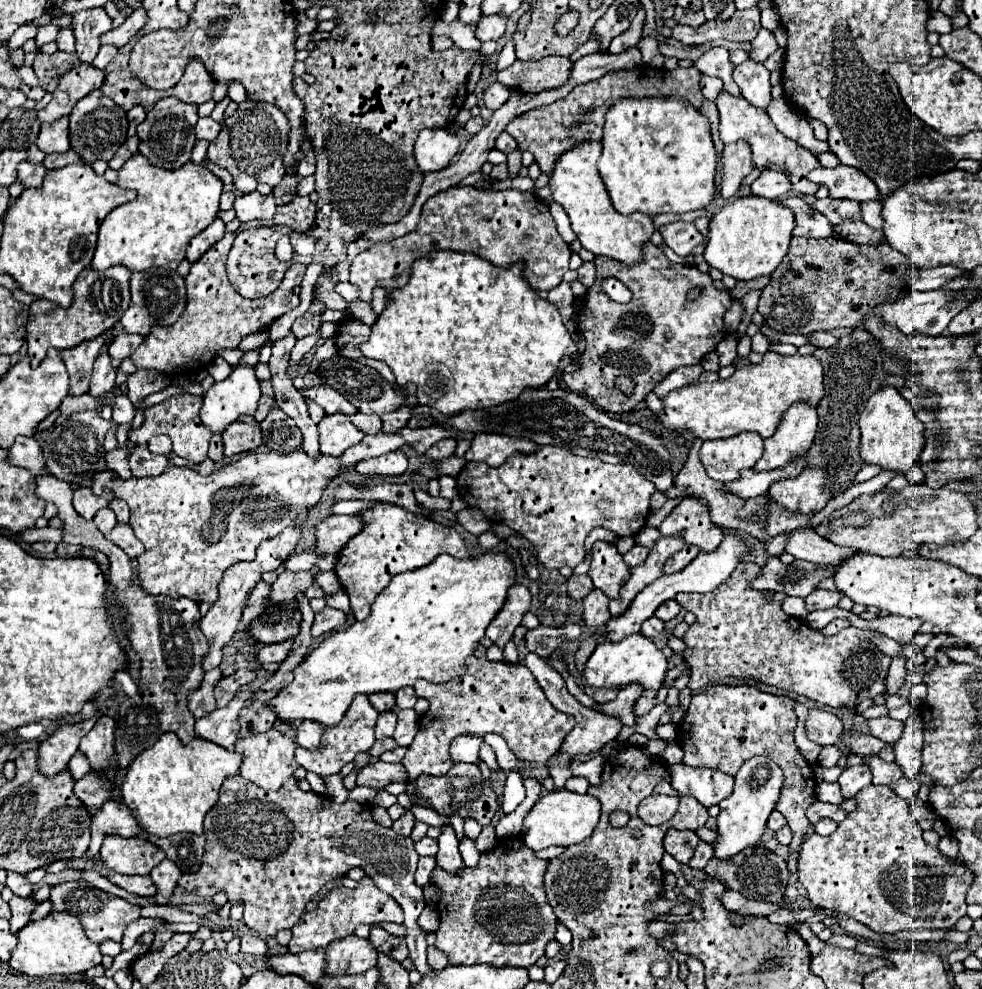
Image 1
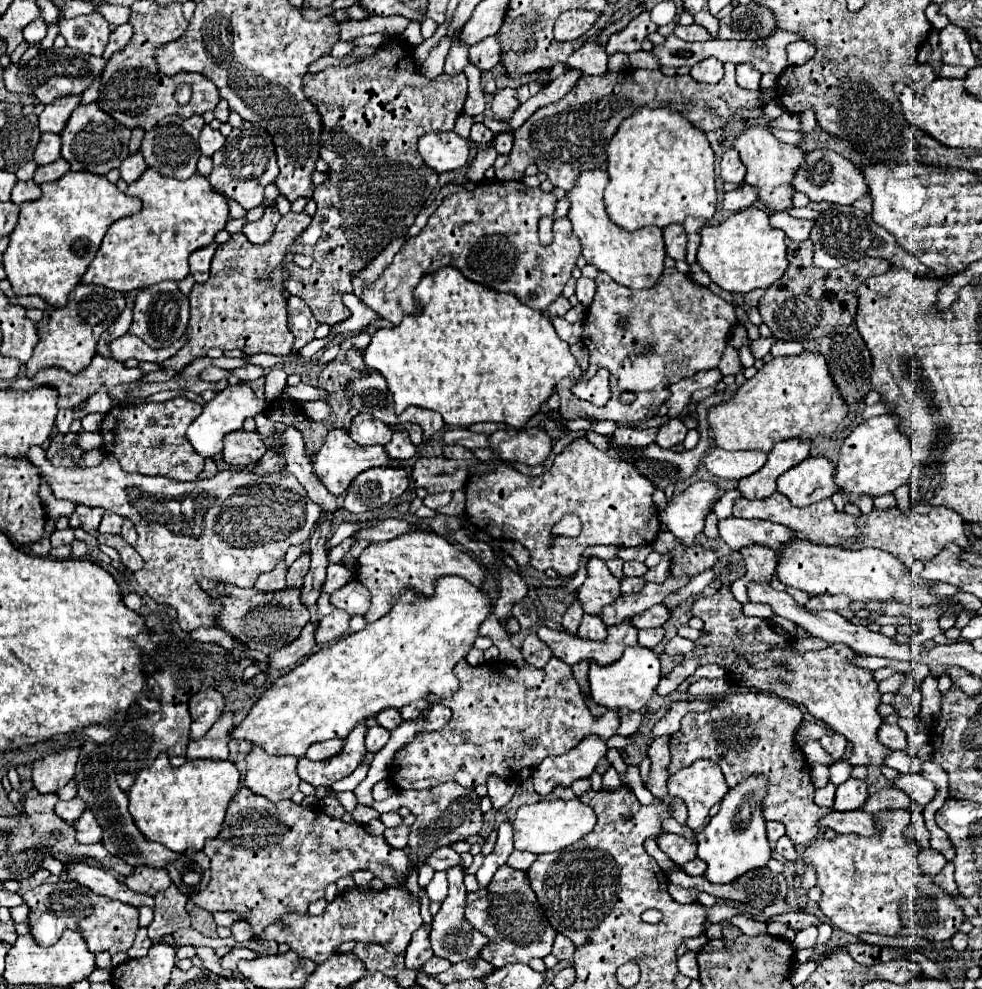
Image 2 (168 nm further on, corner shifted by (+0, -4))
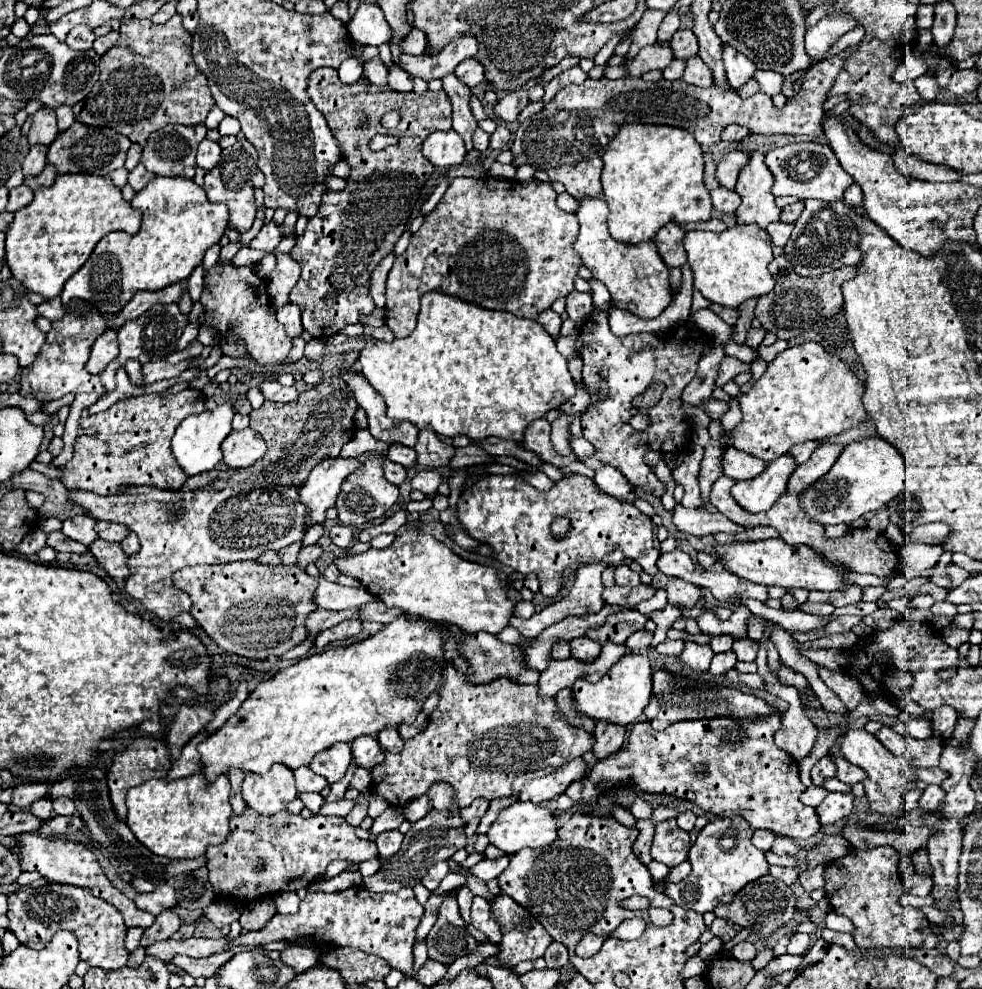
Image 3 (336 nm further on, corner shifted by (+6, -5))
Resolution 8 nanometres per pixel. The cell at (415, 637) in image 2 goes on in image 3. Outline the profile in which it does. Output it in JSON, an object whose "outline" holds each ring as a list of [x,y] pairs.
{"outline":[[[397,617],[393,623],[385,625],[383,631],[365,641],[305,657],[279,671],[273,679],[259,683],[257,689],[241,703],[239,711],[231,715],[219,731],[197,745],[205,781],[213,783],[219,775],[227,775],[231,769],[263,775],[273,763],[283,763],[295,771],[297,767],[309,765],[317,753],[335,743],[351,743],[361,735],[377,737],[379,729],[399,727],[401,723],[411,725],[423,709],[429,693],[439,683],[443,671],[443,641],[447,641],[447,633],[433,627],[429,621],[407,621],[405,617]]]}

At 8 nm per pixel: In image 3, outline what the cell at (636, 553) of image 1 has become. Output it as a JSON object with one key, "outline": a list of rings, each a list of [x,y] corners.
{"outline":[[[625,565],[615,569],[615,583],[623,585],[623,587],[637,587],[637,585],[641,585],[639,575],[635,571],[631,571],[629,567],[625,567]]]}

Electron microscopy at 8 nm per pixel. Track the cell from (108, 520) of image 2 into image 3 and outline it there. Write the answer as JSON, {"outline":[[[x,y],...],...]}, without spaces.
{"outline":[[[97,521],[95,531],[97,531],[97,535],[99,535],[101,539],[105,539],[105,541],[115,541],[115,543],[121,543],[121,541],[131,533],[125,525],[121,525],[121,523],[111,523],[111,521]]]}

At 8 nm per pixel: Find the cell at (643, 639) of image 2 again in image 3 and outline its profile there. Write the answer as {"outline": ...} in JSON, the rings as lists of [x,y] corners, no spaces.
{"outline":[[[641,629],[641,631],[635,631],[633,635],[629,635],[627,641],[625,641],[625,645],[627,645],[631,651],[639,653],[639,651],[645,651],[645,649],[651,645],[651,641],[653,641],[653,633]]]}

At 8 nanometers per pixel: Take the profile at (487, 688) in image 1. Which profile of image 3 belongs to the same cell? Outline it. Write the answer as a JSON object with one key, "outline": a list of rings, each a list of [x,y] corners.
{"outline":[[[451,663],[443,669],[445,685],[437,709],[429,715],[427,729],[415,739],[405,741],[405,749],[397,755],[385,753],[385,761],[371,769],[371,787],[375,793],[385,797],[391,807],[403,807],[411,799],[425,795],[437,781],[445,781],[455,791],[459,809],[469,807],[473,799],[487,797],[509,797],[511,783],[521,771],[537,771],[551,763],[567,763],[583,753],[591,751],[593,735],[583,729],[571,727],[563,713],[557,711],[555,699],[541,697],[537,685],[517,685],[509,679],[497,679],[487,685],[471,685],[467,677],[457,671]]]}

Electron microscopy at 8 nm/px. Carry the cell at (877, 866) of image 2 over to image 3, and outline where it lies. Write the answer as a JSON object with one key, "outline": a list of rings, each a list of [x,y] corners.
{"outline":[[[871,847],[867,851],[849,853],[825,869],[825,891],[833,911],[853,921],[855,945],[861,949],[915,949],[937,947],[937,935],[929,929],[929,921],[919,909],[899,905],[903,881],[899,875],[899,853],[893,847]]]}

